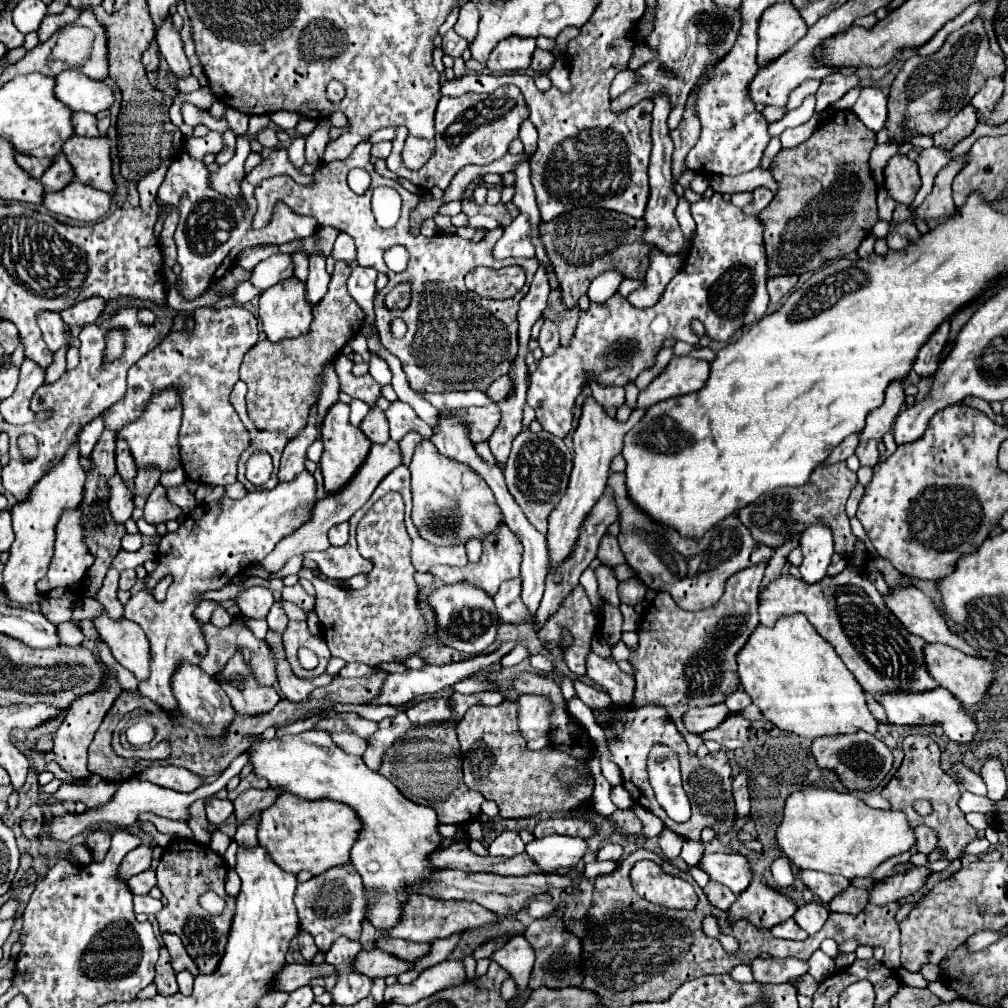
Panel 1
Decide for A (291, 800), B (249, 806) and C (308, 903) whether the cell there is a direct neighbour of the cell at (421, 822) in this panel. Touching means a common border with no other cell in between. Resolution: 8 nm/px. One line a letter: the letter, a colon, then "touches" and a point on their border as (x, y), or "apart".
A: touches (335, 801)
B: touches (276, 787)
C: touches (363, 887)

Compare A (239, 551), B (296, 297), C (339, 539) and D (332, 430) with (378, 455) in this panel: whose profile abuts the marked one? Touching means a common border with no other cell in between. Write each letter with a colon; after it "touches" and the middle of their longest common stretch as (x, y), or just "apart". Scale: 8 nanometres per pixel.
A: touches (289, 534)
B: apart
C: touches (332, 527)
D: touches (354, 475)

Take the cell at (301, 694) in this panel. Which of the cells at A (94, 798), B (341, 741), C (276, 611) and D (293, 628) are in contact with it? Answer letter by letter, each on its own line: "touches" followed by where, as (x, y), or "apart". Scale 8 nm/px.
A: apart
B: apart
C: touches (275, 631)
D: touches (290, 665)

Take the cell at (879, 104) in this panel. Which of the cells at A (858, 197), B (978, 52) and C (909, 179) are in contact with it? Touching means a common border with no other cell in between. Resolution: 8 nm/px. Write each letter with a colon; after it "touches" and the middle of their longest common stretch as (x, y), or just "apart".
A: touches (861, 122)
B: touches (887, 111)
C: apart

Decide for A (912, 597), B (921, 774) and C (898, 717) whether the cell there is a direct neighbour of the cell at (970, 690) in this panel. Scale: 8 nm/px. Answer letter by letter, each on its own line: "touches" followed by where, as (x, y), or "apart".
A: touches (956, 649)
B: apart
C: touches (955, 695)

